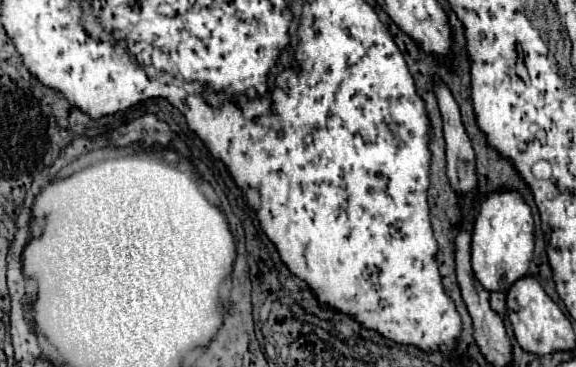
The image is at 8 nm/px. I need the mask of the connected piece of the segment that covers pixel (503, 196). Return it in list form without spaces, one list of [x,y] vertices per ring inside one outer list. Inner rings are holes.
[[[492,191],[482,201],[472,231],[472,269],[488,291],[506,291],[514,279],[528,273],[534,251],[534,217],[530,205],[516,191]]]

